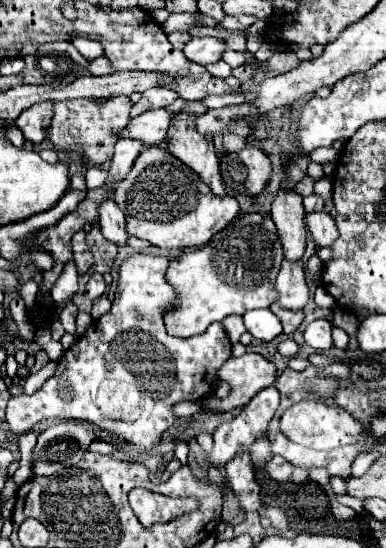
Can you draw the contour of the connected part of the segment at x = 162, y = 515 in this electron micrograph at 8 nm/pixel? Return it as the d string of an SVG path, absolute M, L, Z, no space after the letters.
M137 489L131 491L129 495L129 503L139 519L139 523L143 527L151 527L155 523L167 523L171 519L175 519L177 515L189 513L193 509L197 509L197 499L173 499L173 497L165 497L147 489Z

